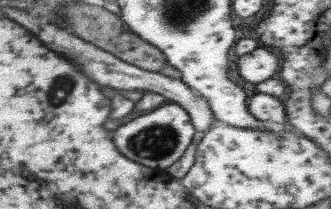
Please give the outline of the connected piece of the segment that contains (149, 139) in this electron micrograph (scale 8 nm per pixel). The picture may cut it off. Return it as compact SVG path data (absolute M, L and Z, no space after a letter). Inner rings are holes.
M166 101L160 107L119 125L112 131L112 141L124 157L149 168L164 170L184 153L194 132L186 110L176 102Z

